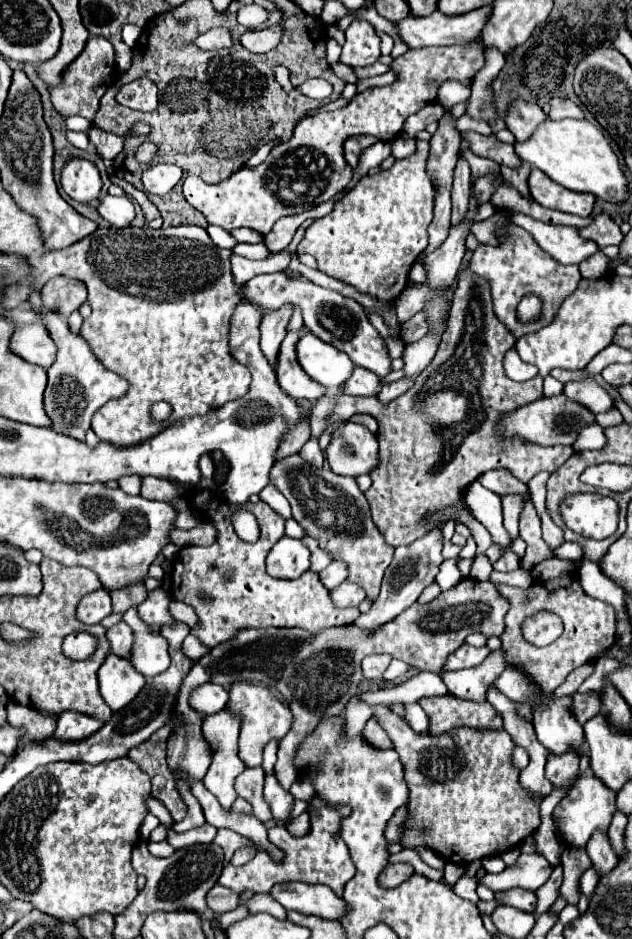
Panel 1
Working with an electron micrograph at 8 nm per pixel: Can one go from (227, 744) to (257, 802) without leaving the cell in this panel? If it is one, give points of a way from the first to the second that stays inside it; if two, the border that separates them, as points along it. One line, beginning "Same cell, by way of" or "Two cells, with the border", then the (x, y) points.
Two cells, with the border (238, 796), (234, 788), (234, 782), (235, 779), (246, 768)

